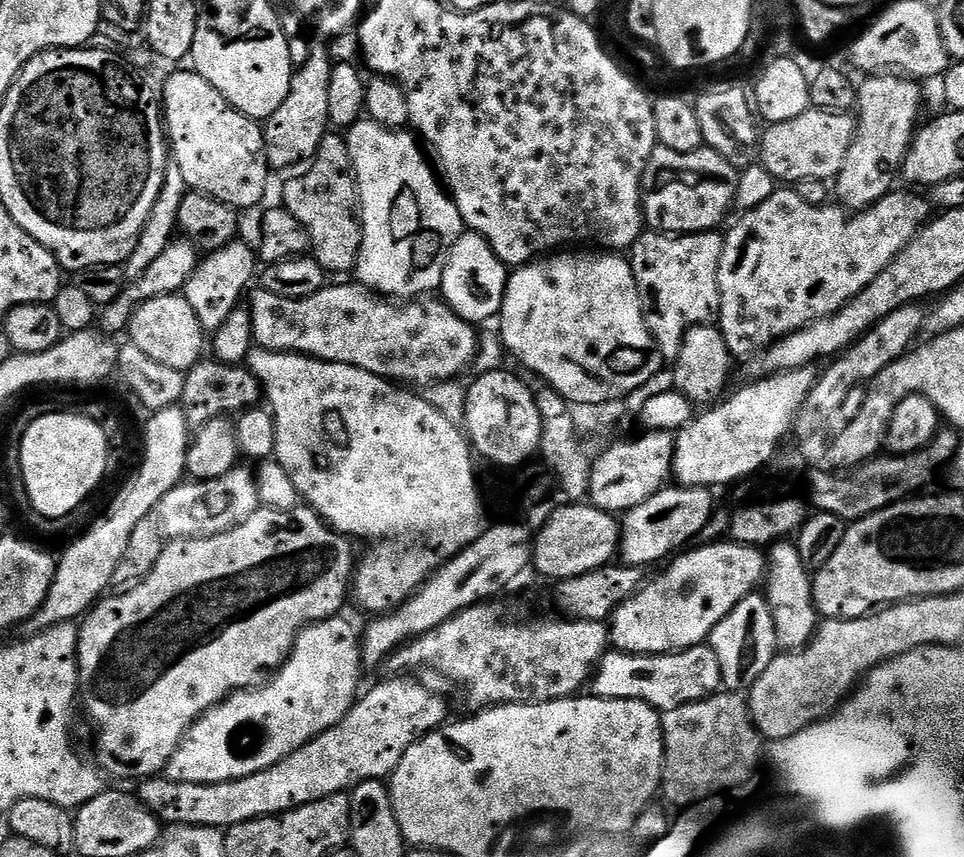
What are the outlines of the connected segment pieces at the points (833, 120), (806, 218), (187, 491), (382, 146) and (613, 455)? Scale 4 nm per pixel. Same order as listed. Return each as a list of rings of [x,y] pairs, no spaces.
[[[809,106],[797,117],[769,123],[761,131],[758,160],[780,182],[795,182],[802,178],[834,178],[846,158],[853,131],[854,120],[851,115],[840,110]]]
[[[788,186],[781,187],[758,206],[747,209],[741,215],[744,217],[726,232],[718,262],[718,327],[729,348],[739,349],[740,343],[767,346],[808,321],[834,312],[851,294],[859,292],[874,279],[916,235],[922,224],[915,198],[908,192],[896,191],[889,191],[852,215],[832,202],[802,202]]]
[[[243,466],[232,468],[222,478],[192,480],[177,484],[154,513],[155,523],[169,541],[193,540],[199,536],[213,536],[240,524],[251,512],[256,511],[260,499],[256,493],[256,479]]]
[[[361,118],[357,120],[351,128],[347,129],[346,139],[348,142],[348,153],[352,159],[352,171],[356,177],[356,191],[358,193],[360,252],[357,254],[356,265],[354,267],[355,279],[363,284],[364,287],[372,289],[373,292],[380,293],[380,295],[385,298],[419,298],[425,294],[435,293],[440,287],[440,279],[444,273],[444,257],[449,247],[466,230],[464,220],[461,218],[460,212],[456,208],[456,203],[452,201],[451,195],[442,187],[441,181],[438,179],[434,168],[434,173],[432,173],[431,166],[424,161],[424,156],[420,153],[421,145],[418,143],[417,137],[413,135],[411,131],[384,128],[382,125],[376,124],[370,119]]]
[[[648,430],[643,434],[645,436],[620,440],[617,444],[610,445],[591,461],[587,495],[601,509],[613,510],[619,504],[627,505],[641,494],[655,492],[667,481],[664,479],[670,476],[670,451],[674,444],[669,433],[664,430]]]

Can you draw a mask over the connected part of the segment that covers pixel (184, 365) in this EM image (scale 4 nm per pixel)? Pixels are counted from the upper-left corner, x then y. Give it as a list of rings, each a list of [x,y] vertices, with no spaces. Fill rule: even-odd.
[[[183,294],[159,296],[140,305],[132,313],[131,332],[131,343],[136,344],[142,354],[150,354],[155,363],[162,362],[162,366],[170,366],[173,372],[181,374],[201,360],[203,352],[200,351],[206,348],[204,327],[198,322],[198,314],[194,314]]]

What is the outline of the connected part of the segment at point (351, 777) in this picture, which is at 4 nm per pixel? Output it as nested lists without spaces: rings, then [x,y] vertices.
[[[384,680],[381,684],[374,685],[365,696],[363,693],[333,728],[327,728],[309,744],[294,750],[294,754],[282,758],[282,762],[266,770],[258,770],[258,774],[217,784],[178,782],[168,779],[167,775],[157,774],[139,781],[138,801],[147,812],[151,812],[165,825],[189,824],[199,828],[227,830],[235,824],[259,816],[276,816],[279,812],[289,812],[291,808],[321,800],[335,792],[344,792],[351,789],[353,784],[361,784],[364,780],[384,780],[391,777],[408,747],[433,728],[440,727],[445,720],[443,702],[426,685],[419,684],[416,680]]]

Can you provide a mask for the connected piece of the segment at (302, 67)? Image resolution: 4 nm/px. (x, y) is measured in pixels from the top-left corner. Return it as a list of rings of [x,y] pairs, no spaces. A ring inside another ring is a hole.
[[[313,43],[308,55],[292,73],[290,94],[282,101],[282,106],[270,114],[263,125],[264,149],[269,165],[276,168],[292,168],[295,164],[303,165],[315,157],[322,138],[329,135],[330,121],[330,74],[334,57],[328,53],[324,44]],[[304,160],[304,161],[303,161]]]

